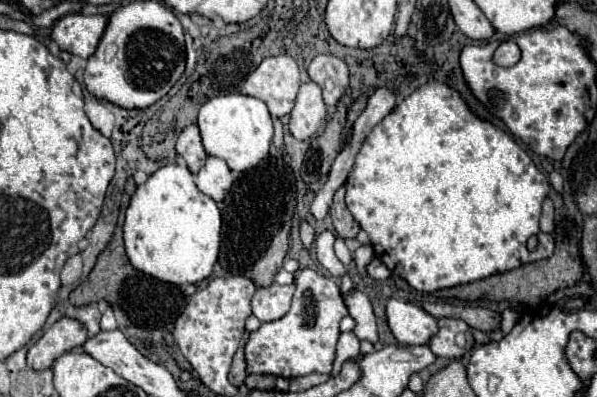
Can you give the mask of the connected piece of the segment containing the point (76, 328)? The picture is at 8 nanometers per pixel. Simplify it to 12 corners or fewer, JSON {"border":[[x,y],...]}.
{"border":[[58,319],[28,349],[36,371],[86,341],[86,327]]}

